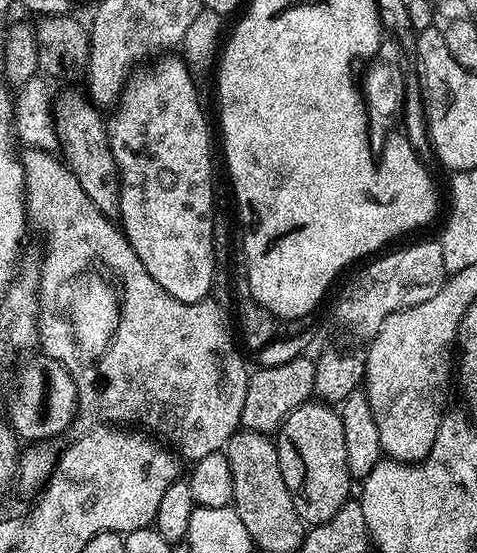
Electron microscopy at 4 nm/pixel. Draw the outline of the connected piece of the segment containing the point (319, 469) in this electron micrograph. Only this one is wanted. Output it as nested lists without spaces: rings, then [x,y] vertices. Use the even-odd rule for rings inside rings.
[[[309,401],[296,407],[284,418],[274,435],[278,449],[278,461],[282,465],[282,481],[286,481],[286,489],[290,489],[290,497],[294,497],[294,509],[298,509],[300,518],[305,524],[315,525],[330,521],[338,509],[348,502],[354,480],[346,465],[346,432],[342,429],[342,417],[335,406],[323,401]]]

